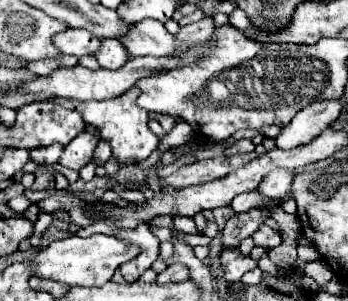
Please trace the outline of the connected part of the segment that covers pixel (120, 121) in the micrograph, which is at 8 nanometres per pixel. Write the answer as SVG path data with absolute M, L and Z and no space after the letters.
M138 87L128 89L124 95L110 99L110 101L86 101L86 103L76 103L76 101L66 101L66 99L54 99L54 103L62 107L72 107L78 111L88 127L100 133L102 141L108 141L112 147L112 155L118 161L118 167L126 167L128 163L142 163L144 159L150 157L150 153L158 147L160 139L150 131L148 127L148 111L136 105L136 99L140 95Z

